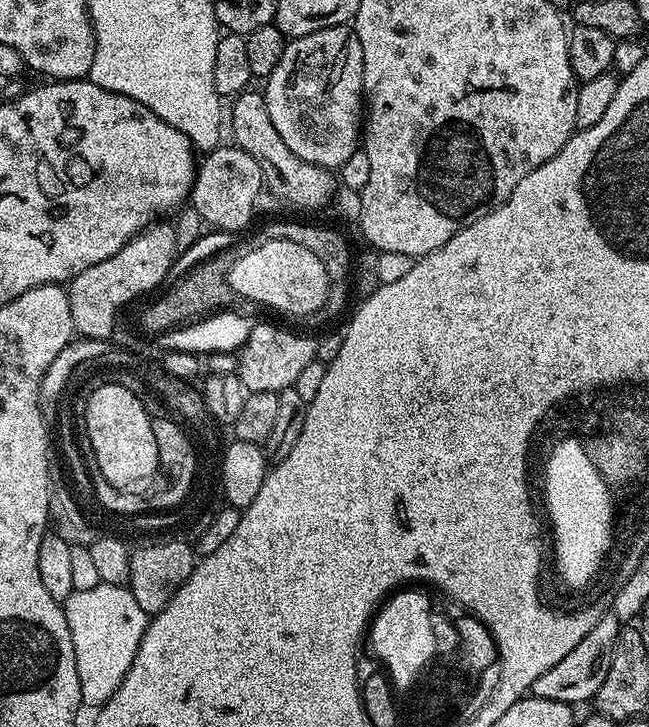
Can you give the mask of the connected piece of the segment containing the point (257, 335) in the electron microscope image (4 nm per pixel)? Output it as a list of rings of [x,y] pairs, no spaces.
[[[253,323],[252,332],[238,352],[238,375],[249,392],[280,393],[284,388],[295,385],[298,374],[316,359],[316,340],[287,332],[276,324]]]

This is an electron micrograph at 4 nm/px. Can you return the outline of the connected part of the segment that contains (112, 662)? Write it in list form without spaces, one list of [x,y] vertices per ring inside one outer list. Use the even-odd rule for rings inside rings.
[[[100,583],[94,590],[71,592],[62,607],[74,642],[74,658],[82,690],[81,705],[85,709],[99,709],[122,686],[148,629],[149,613],[138,606],[132,589],[121,584]]]

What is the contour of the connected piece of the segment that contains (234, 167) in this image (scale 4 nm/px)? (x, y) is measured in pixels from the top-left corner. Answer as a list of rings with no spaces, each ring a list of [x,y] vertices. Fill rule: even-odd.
[[[222,144],[201,159],[192,185],[190,204],[209,227],[212,225],[220,230],[236,232],[249,224],[263,188],[263,176],[257,160],[234,144]]]

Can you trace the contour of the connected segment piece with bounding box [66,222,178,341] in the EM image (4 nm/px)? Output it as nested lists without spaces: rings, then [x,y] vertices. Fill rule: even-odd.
[[[153,222],[144,231],[136,233],[130,242],[126,242],[126,246],[122,246],[122,250],[118,250],[118,254],[114,254],[94,266],[82,270],[71,280],[66,288],[76,332],[81,337],[90,340],[107,341],[112,336],[110,334],[112,327],[116,324],[116,315],[119,314],[120,307],[123,304],[130,303],[131,300],[138,299],[143,292],[148,292],[151,288],[158,287],[167,278],[168,271],[171,270],[172,263],[175,262],[176,257],[178,257],[178,251],[176,248],[175,227],[171,223],[159,224],[159,222]]]

